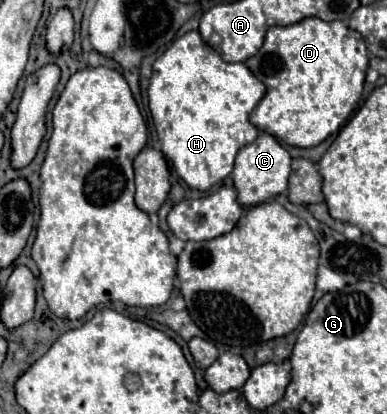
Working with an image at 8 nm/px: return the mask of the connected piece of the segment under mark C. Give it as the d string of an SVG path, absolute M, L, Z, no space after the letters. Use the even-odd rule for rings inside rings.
M260 132L252 144L244 146L238 152L236 162L234 162L232 180L236 186L236 192L238 192L238 202L242 206L254 206L272 196L286 192L288 176L290 176L290 162L292 162L292 158L285 147L272 134Z

